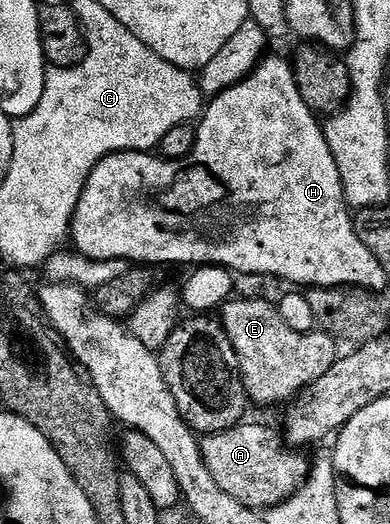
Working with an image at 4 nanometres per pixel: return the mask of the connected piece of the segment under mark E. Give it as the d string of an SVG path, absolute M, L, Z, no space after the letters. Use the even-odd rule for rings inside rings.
M232 297L219 308L218 318L230 337L230 345L234 345L237 357L240 358L240 373L244 377L244 388L249 400L260 407L272 407L275 403L287 404L308 390L308 386L318 377L326 377L338 358L337 340L322 330L298 333L282 321L277 304L264 300L240 299Z

